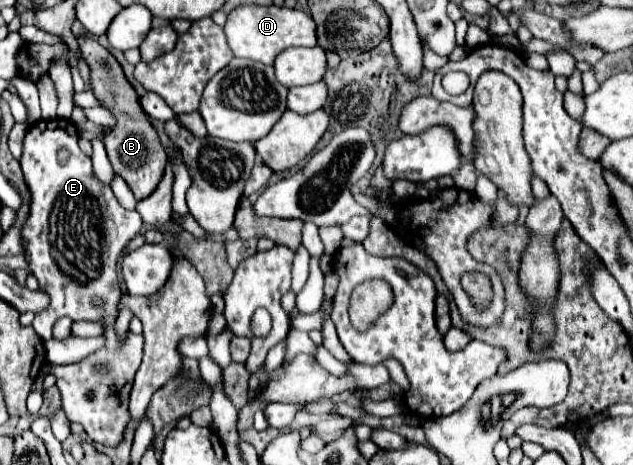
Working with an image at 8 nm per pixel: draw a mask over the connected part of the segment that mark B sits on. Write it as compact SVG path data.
M79 36L77 40L79 40L79 48L83 52L83 58L91 66L91 90L93 90L93 94L117 118L117 126L115 128L107 128L105 138L103 138L103 144L105 144L107 154L109 154L109 162L111 162L115 174L121 176L127 182L127 186L131 188L135 198L143 200L149 194L153 194L155 186L163 178L163 170L167 166L167 152L159 144L155 128L151 126L151 122L147 120L145 112L141 110L135 90L125 80L123 70L121 70L119 62L111 56L111 52L105 50L103 46L99 46L89 36Z

